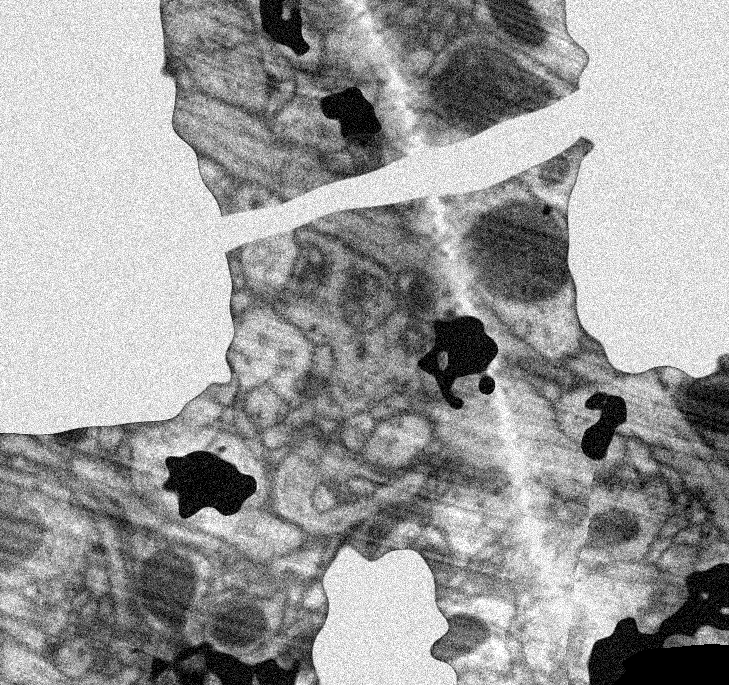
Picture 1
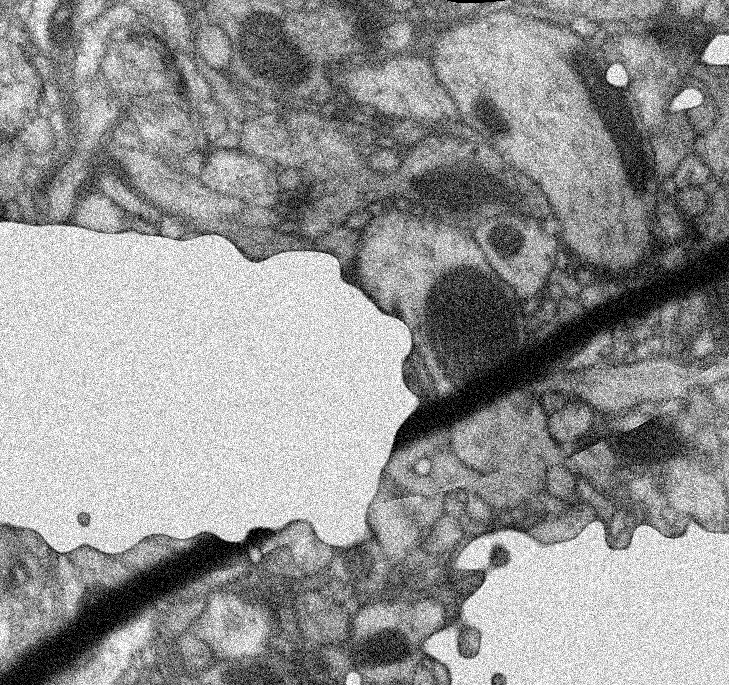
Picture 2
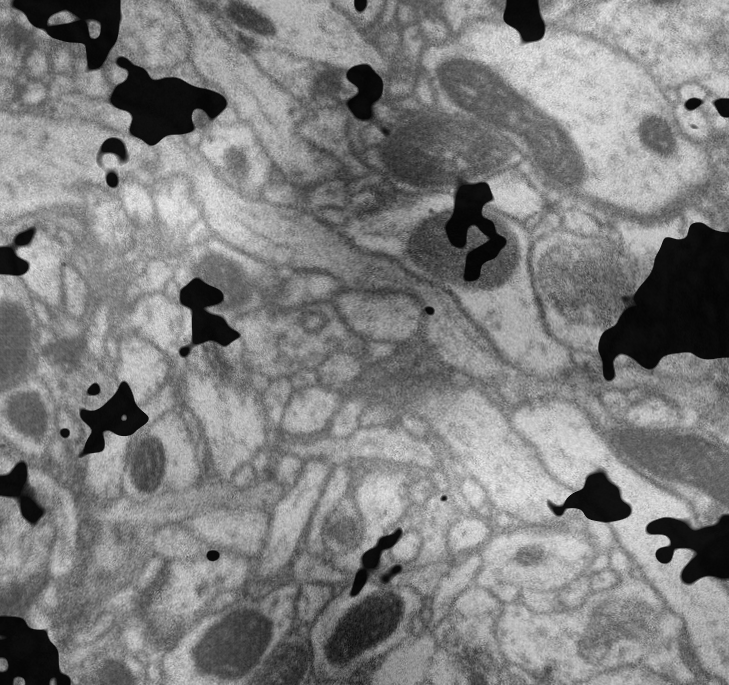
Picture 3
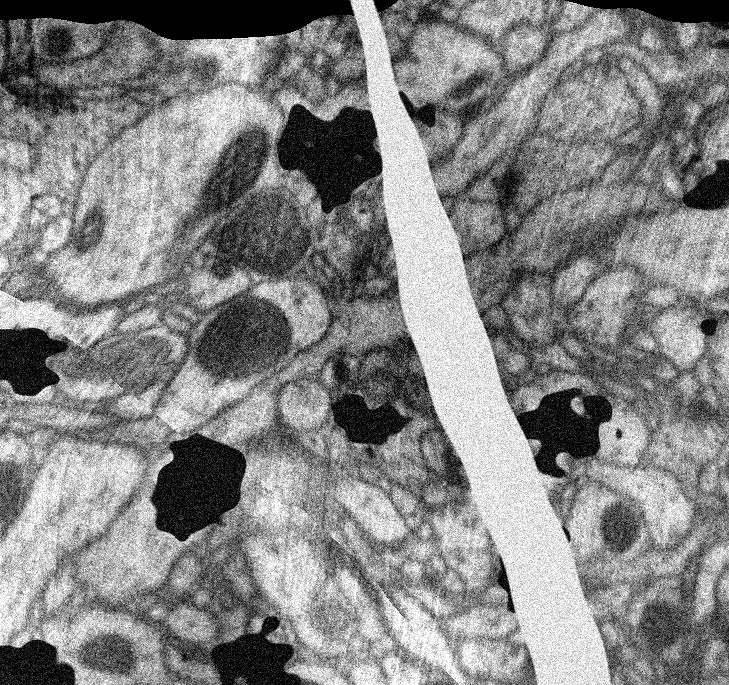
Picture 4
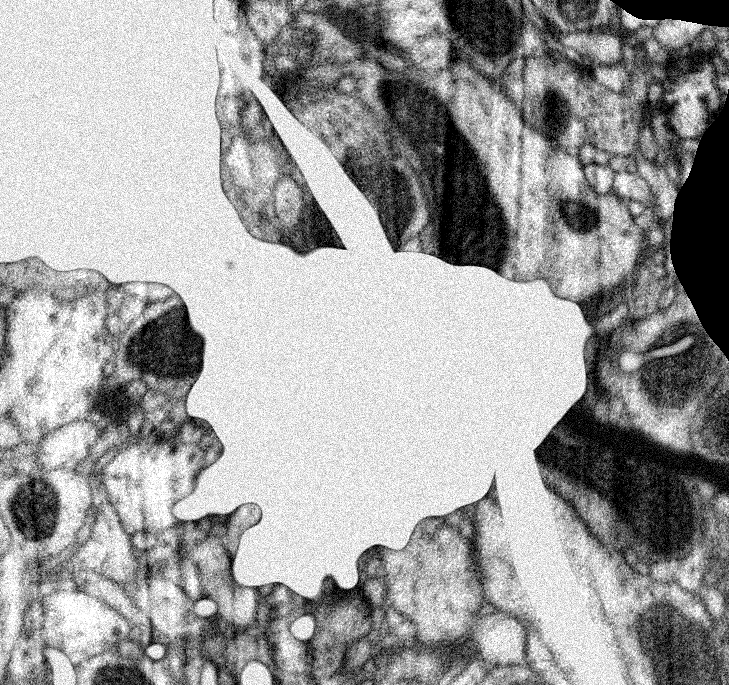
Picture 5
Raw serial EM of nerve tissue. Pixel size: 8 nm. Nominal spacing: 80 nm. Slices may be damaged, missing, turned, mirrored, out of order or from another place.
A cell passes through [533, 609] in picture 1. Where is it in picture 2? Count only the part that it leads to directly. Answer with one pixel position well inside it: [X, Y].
[466, 645]

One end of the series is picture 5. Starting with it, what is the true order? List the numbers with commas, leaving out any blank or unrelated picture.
5, 3, 4, 1, 2

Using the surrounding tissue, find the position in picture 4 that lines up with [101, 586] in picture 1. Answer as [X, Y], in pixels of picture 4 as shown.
[726, 631]

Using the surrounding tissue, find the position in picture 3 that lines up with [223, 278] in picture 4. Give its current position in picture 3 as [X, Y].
[505, 186]

